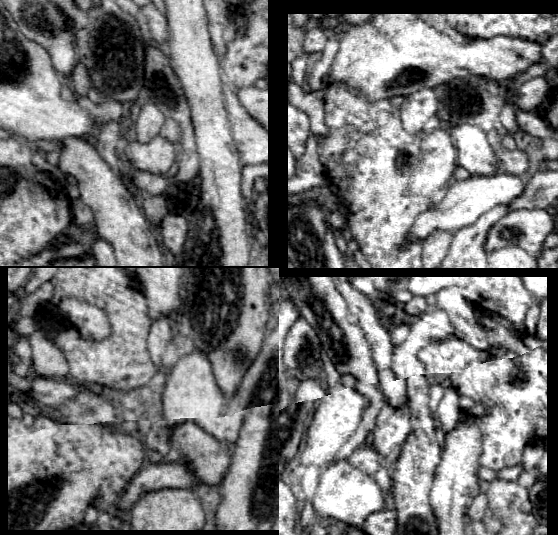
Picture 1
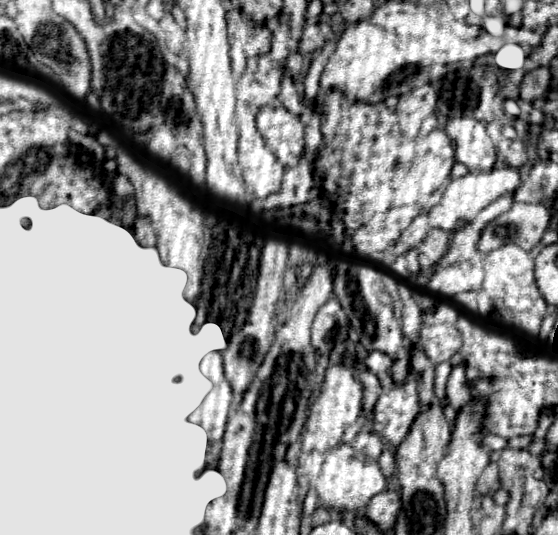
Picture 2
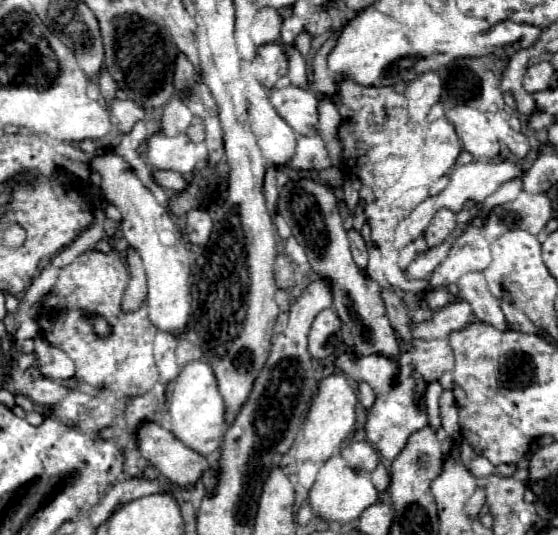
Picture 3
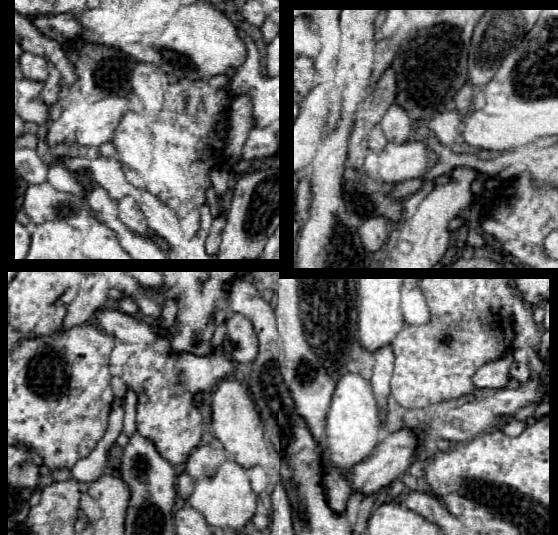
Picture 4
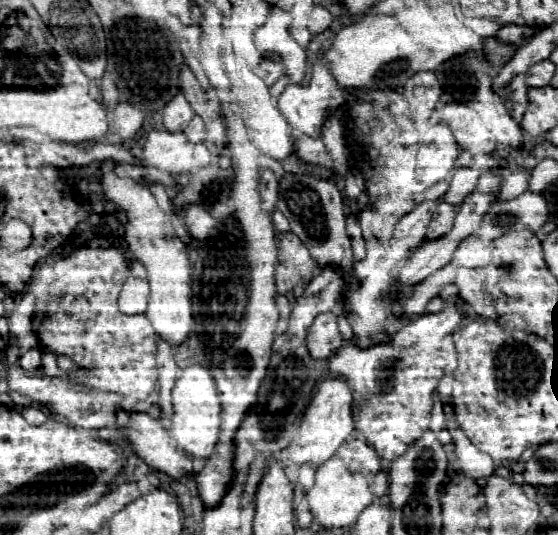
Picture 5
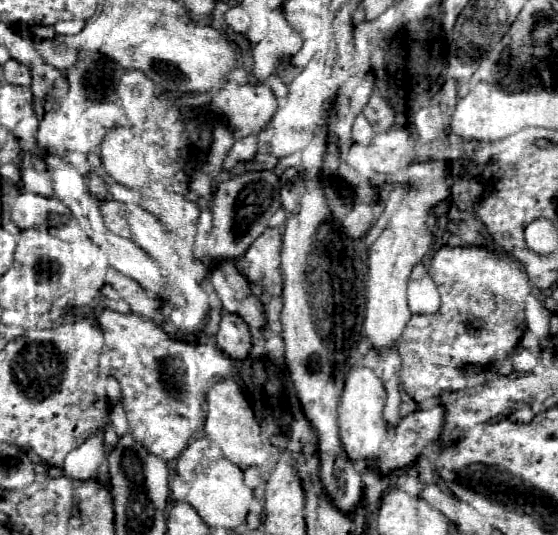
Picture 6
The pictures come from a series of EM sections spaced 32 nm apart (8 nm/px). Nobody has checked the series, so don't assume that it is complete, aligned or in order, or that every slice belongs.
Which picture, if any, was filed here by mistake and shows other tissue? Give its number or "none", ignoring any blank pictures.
none

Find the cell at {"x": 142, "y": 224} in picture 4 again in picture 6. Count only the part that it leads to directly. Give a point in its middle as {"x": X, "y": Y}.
{"x": 112, "y": 211}

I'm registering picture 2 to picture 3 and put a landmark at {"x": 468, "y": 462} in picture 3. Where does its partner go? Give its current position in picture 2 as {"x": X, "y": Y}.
{"x": 479, "y": 439}

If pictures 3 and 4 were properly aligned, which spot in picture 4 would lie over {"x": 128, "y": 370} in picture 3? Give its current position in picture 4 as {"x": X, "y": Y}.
{"x": 420, "y": 381}

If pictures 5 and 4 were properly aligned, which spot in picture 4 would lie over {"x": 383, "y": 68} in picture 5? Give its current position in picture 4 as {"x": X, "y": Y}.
{"x": 189, "y": 59}

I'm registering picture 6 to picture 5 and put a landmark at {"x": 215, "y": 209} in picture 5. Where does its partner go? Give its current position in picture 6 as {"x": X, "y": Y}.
{"x": 342, "y": 209}

